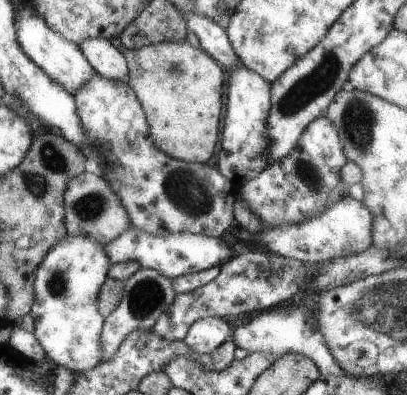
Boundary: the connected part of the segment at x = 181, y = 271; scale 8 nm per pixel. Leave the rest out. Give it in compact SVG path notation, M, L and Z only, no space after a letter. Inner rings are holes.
M130 224L126 232L109 244L106 244L106 256L110 258L112 264L134 260L142 264L143 268L153 269L168 278L174 278L189 273L198 273L199 271L210 269L211 267L226 263L226 260L234 257L228 246L228 233L237 231L238 226L225 233L222 237L214 238L207 235L198 235L190 232L178 232L175 234L164 234L164 236L154 236L148 234L140 228Z

